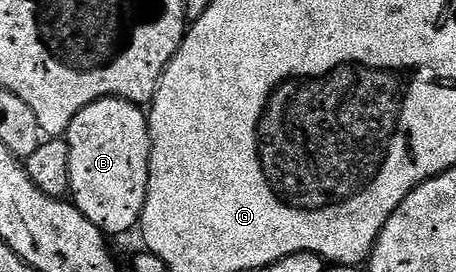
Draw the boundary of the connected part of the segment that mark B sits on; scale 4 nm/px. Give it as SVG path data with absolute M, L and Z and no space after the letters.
M98 98L88 108L84 108L72 120L70 129L64 135L68 148L70 149L70 193L69 197L74 203L74 207L79 210L96 228L100 228L103 234L113 236L113 234L126 234L130 229L137 227L142 221L144 204L146 203L146 193L148 192L148 180L150 179L150 119L147 111L137 102L129 102L123 98Z

